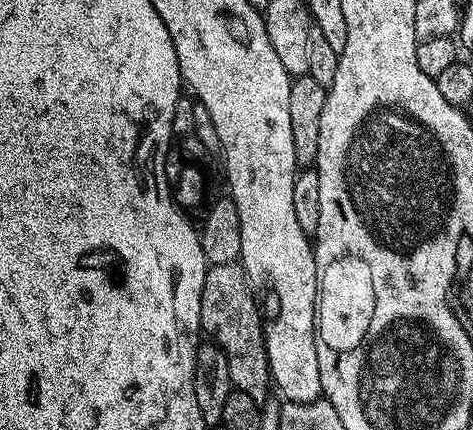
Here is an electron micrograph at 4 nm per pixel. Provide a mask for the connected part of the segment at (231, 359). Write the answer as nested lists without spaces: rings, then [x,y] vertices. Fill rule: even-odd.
[[[240,263],[209,264],[201,295],[201,330],[227,356],[234,389],[248,394],[262,405],[271,396],[271,377],[265,349],[265,328],[263,320],[261,324],[261,312],[257,309],[257,300],[252,291],[249,275]]]

